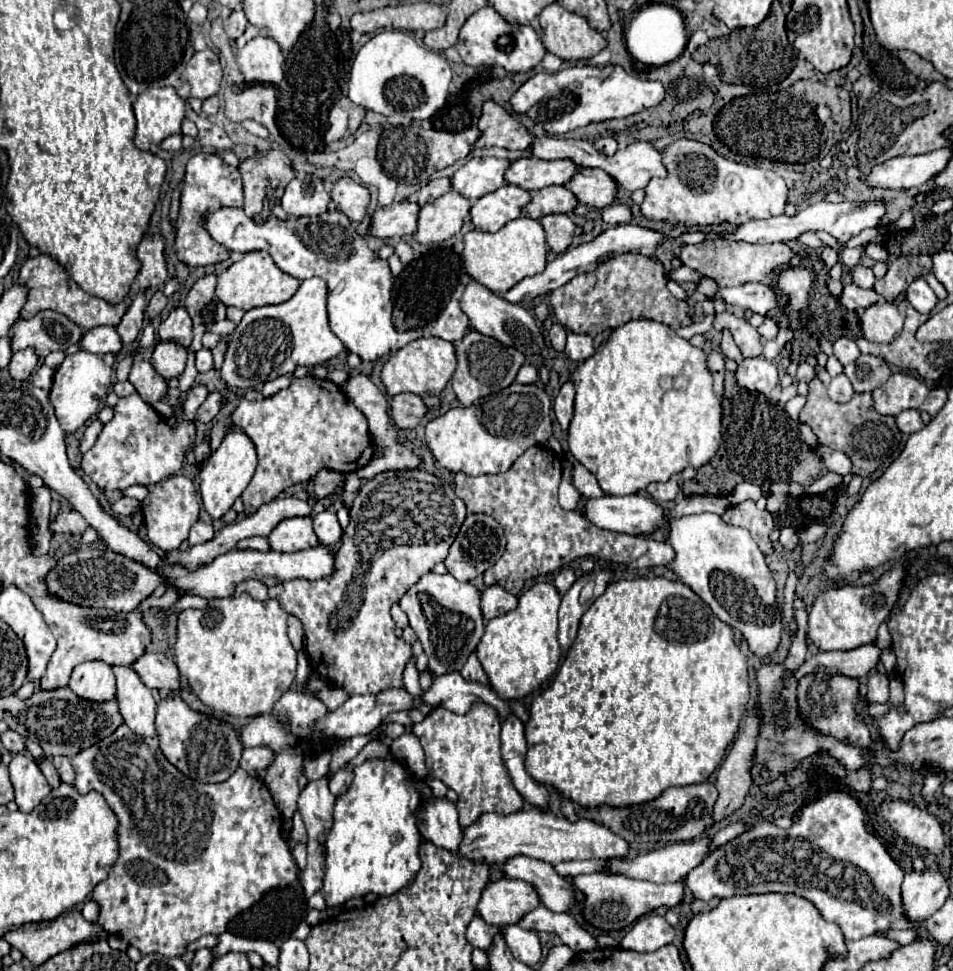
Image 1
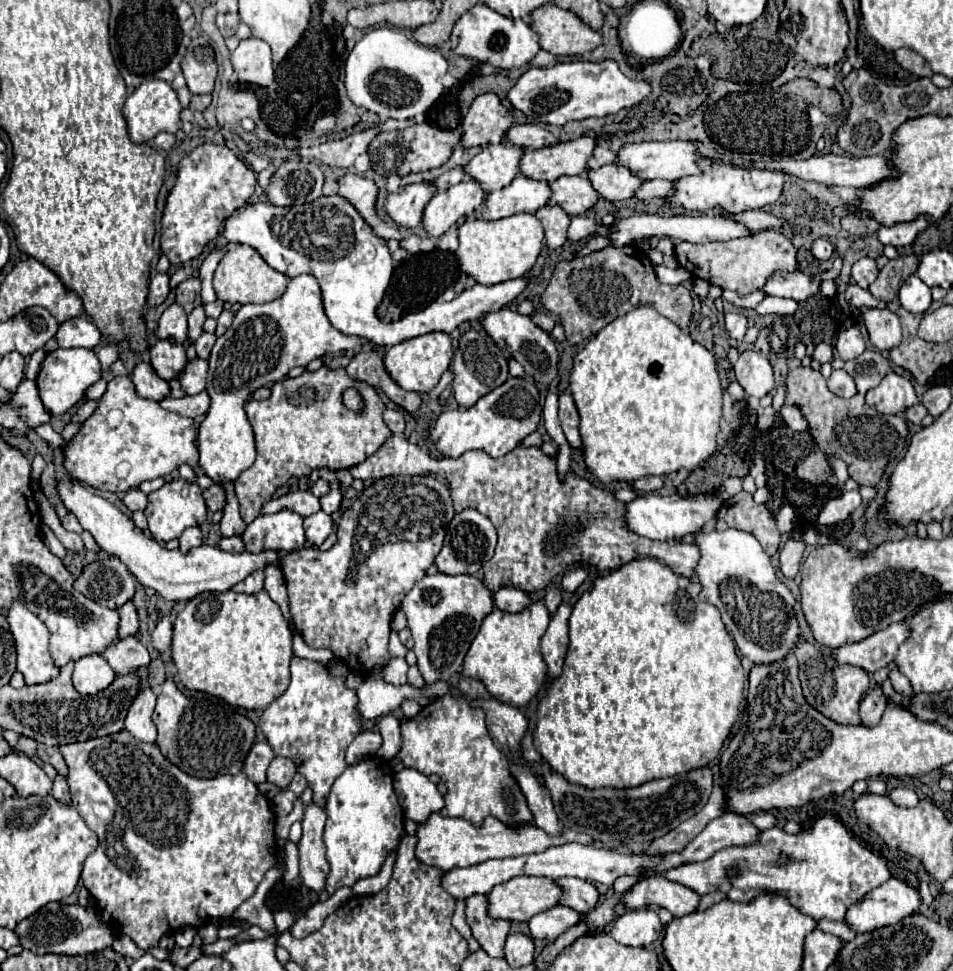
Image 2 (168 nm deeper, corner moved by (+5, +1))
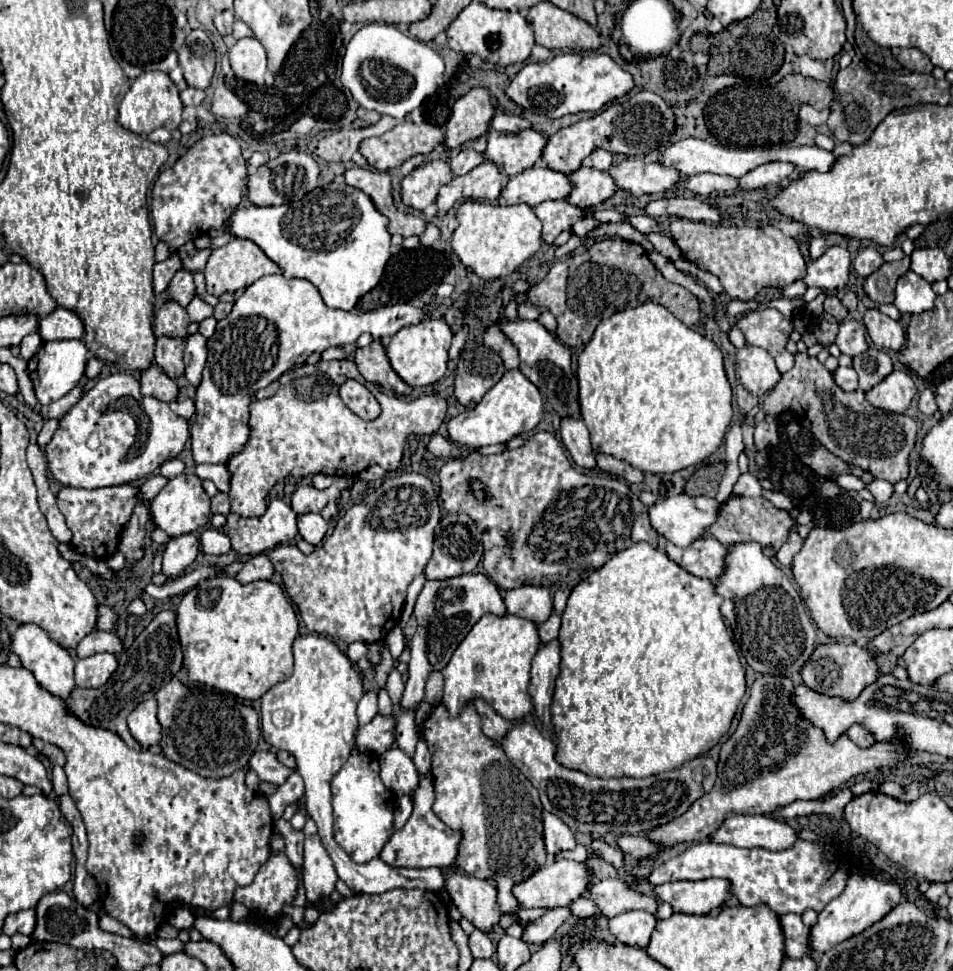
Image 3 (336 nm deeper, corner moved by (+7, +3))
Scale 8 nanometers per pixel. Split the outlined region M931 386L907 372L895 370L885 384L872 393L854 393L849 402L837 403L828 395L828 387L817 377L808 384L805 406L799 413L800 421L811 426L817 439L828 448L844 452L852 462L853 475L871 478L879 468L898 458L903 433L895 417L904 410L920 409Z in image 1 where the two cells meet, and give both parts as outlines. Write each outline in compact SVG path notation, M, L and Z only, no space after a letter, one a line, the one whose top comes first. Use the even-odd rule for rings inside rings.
M895 370L885 384L872 392L879 414L897 417L904 410L920 409L931 386L907 372Z
M817 377L808 384L805 406L799 413L800 421L811 426L817 439L828 448L844 452L852 462L853 475L871 478L879 468L898 458L903 433L894 416L879 414L874 408L872 393L854 393L849 402L837 403L828 395L828 387Z

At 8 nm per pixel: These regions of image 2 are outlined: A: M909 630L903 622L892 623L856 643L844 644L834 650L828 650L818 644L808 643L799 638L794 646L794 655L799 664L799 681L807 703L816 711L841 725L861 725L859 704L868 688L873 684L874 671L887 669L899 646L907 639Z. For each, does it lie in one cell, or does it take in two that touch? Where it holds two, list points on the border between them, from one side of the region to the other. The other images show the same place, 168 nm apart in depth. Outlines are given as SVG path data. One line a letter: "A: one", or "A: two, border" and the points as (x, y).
A: two, border (831, 650), (831, 656), (835, 660), (842, 664), (857, 666), (871, 675)

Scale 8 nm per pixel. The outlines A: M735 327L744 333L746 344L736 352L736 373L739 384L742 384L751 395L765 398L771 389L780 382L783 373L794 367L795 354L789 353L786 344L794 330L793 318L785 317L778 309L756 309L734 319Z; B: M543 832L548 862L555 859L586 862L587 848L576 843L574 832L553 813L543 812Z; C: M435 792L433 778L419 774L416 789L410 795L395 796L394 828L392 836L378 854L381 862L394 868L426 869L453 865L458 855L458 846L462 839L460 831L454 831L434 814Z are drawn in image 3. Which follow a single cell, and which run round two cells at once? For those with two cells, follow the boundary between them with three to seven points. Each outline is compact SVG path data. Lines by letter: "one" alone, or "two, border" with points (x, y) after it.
A: two, border (746, 344), (761, 346), (773, 359), (781, 374)
B: two, border (576, 843), (574, 848), (560, 851), (555, 856), (556, 858)
C: two, border (411, 796), (411, 813), (404, 824), (395, 830)

